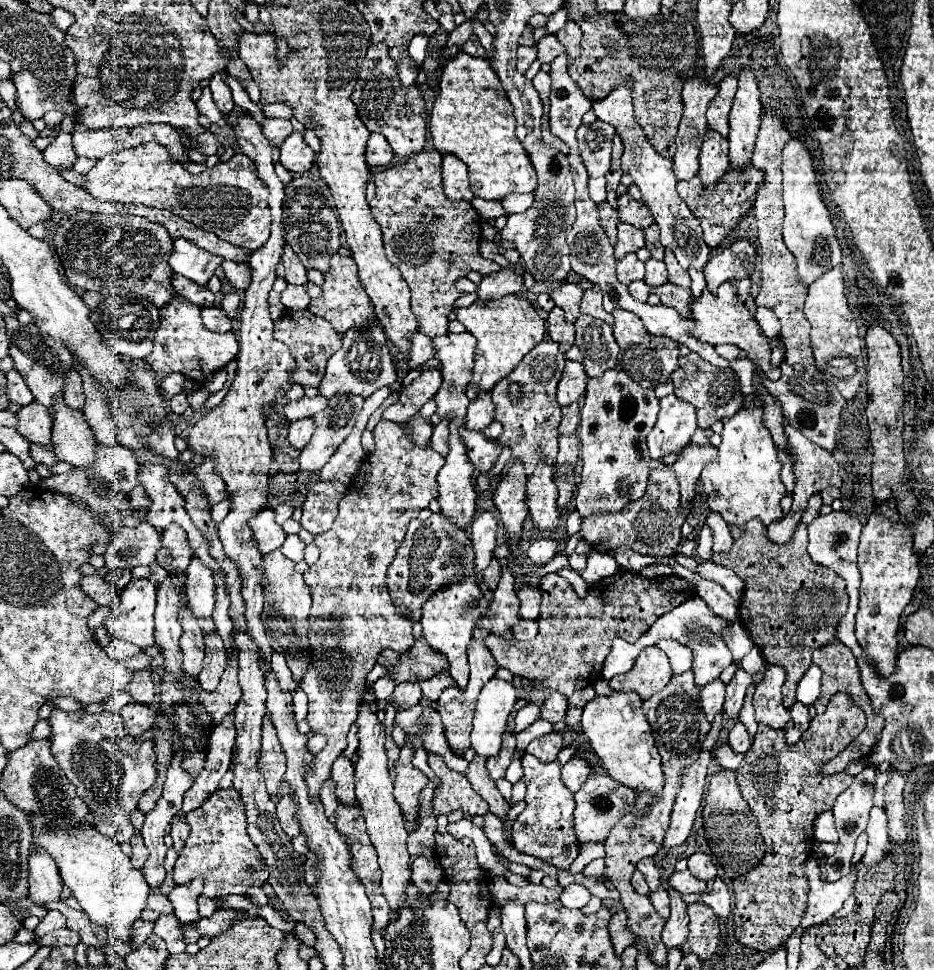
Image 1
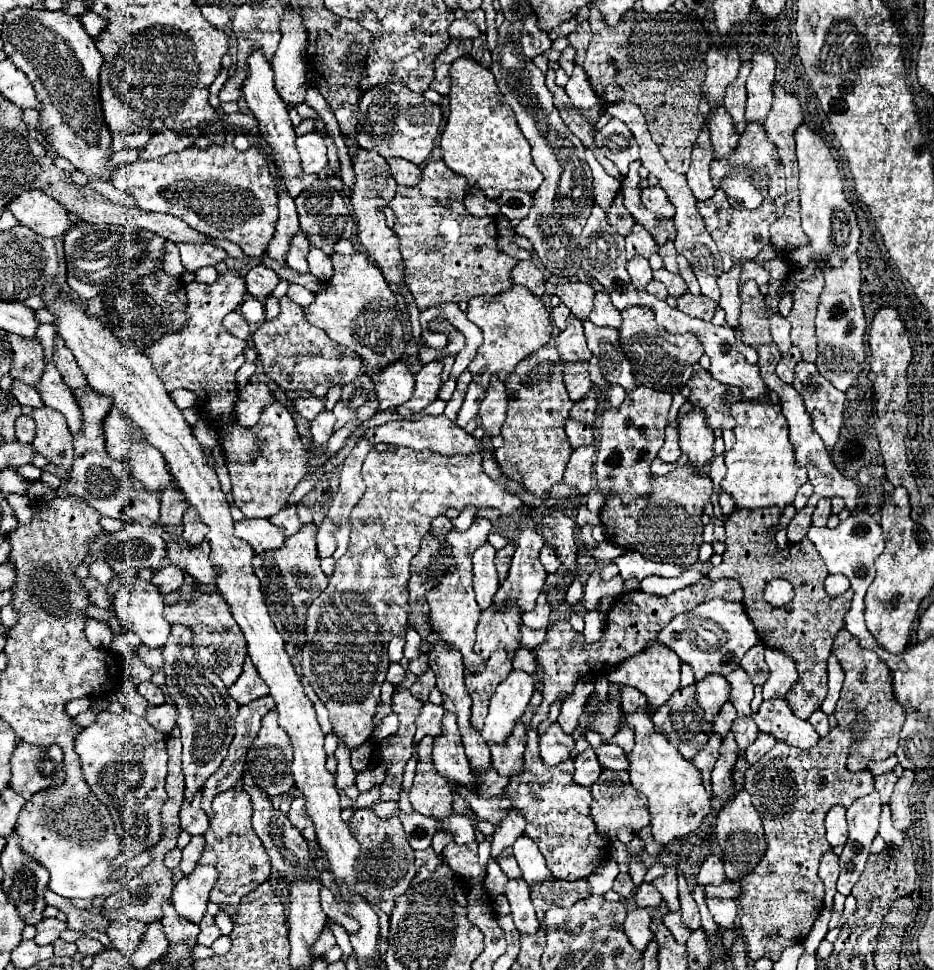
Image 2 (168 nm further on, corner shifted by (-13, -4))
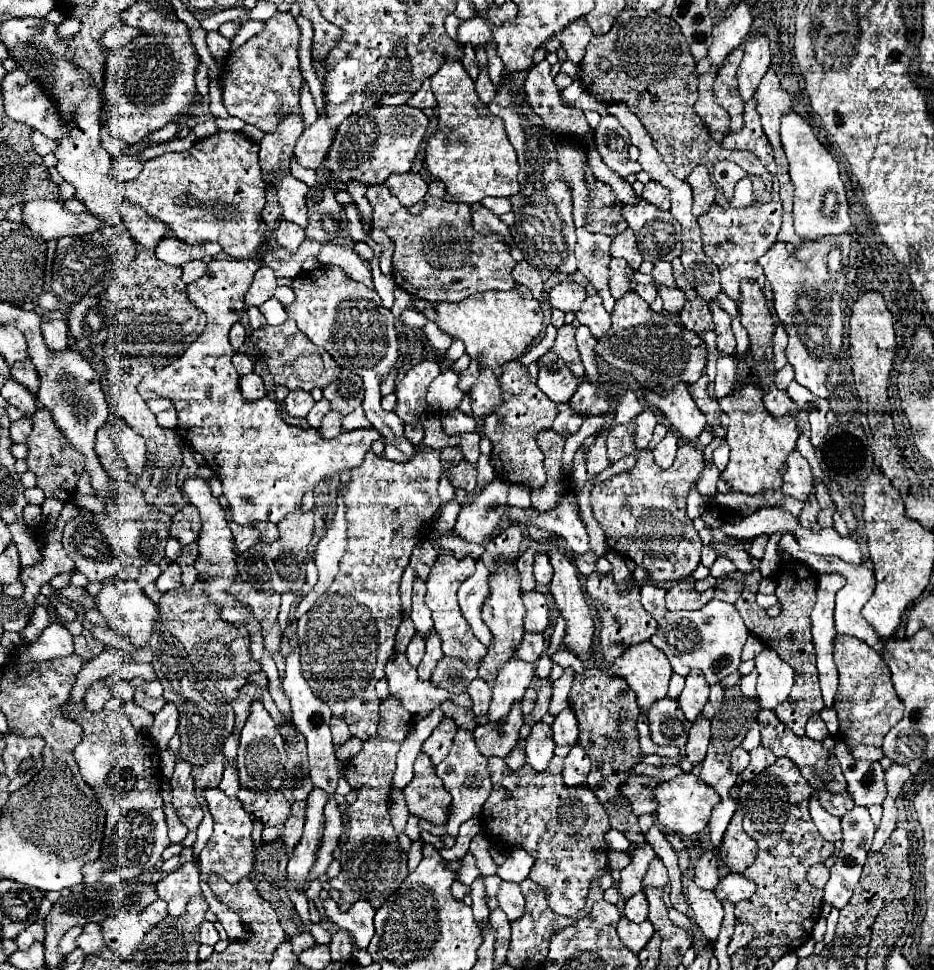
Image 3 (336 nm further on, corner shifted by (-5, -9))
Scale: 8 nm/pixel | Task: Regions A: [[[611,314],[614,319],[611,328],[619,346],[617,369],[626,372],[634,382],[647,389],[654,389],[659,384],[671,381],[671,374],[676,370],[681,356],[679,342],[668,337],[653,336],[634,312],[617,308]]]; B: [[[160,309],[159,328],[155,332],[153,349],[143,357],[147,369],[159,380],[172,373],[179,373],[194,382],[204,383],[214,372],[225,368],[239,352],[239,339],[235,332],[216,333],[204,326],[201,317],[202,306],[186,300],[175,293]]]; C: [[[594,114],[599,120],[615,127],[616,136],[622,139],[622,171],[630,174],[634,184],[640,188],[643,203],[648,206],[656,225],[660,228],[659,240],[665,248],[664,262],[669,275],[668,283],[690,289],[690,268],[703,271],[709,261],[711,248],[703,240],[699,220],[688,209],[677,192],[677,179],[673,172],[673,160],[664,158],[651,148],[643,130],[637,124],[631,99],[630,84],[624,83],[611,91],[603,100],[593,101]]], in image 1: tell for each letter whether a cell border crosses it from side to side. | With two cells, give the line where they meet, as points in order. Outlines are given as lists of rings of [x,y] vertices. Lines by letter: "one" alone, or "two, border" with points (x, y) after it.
A: one
B: one
C: two, border (665, 249), (667, 248), (675, 259), (688, 271)

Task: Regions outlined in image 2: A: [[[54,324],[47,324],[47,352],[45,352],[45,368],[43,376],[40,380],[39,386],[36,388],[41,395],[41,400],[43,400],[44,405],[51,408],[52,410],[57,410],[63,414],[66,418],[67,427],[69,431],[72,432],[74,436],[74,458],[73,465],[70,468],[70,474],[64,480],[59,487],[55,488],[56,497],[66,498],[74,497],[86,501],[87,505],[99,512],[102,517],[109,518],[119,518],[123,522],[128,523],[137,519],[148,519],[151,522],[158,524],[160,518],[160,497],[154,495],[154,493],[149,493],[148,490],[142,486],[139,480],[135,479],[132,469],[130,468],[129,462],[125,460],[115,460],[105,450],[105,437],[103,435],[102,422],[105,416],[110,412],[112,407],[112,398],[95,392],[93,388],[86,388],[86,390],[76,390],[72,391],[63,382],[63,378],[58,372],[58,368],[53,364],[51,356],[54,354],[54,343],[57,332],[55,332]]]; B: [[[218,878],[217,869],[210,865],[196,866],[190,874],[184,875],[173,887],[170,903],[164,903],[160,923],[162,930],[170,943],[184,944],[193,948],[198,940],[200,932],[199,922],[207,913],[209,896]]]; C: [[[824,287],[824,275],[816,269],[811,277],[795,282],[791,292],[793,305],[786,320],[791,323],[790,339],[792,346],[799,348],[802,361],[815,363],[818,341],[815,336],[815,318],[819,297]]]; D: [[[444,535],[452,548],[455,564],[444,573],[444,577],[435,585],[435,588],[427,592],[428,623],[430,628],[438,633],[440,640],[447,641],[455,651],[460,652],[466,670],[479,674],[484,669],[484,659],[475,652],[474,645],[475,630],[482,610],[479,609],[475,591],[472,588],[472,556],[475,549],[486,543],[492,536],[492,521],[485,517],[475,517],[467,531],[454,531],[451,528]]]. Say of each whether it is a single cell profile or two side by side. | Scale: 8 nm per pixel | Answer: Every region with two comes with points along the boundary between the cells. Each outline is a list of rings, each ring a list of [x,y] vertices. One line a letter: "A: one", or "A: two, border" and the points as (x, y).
A: two, border (74, 391), (74, 398), (81, 410), (81, 426), (76, 436)
B: two, border (170, 902), (182, 917), (198, 925)
C: one
D: one

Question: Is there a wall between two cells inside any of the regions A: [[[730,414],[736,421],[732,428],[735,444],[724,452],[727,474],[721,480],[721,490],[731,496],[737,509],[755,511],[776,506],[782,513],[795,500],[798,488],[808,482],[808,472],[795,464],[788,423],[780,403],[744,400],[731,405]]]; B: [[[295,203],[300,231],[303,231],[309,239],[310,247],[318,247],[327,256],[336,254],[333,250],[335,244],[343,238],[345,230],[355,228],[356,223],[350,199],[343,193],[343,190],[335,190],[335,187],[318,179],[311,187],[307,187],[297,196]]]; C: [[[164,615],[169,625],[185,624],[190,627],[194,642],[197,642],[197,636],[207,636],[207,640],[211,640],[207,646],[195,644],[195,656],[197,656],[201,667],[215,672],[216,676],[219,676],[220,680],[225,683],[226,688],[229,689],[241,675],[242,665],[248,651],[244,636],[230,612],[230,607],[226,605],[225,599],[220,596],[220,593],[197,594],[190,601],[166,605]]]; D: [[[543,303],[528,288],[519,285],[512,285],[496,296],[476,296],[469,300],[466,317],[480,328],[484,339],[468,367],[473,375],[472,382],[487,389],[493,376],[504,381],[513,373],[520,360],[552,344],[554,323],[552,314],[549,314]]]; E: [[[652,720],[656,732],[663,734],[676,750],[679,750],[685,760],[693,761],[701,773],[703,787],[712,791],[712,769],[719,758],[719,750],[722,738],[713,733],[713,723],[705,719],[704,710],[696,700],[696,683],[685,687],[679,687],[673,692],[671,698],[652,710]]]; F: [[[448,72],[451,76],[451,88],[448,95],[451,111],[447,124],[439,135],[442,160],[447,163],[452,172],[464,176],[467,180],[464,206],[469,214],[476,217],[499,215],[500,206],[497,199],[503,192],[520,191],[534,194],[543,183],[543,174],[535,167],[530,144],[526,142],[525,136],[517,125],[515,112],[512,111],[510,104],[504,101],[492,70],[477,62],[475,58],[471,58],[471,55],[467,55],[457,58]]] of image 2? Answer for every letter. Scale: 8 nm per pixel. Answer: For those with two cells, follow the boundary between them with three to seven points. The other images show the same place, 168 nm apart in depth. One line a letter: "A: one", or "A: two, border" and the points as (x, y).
A: one
B: one
C: one
D: one
E: two, border (712, 732), (707, 738), (706, 743), (692, 757), (693, 760)
F: two, border (468, 185), (475, 184), (489, 198), (496, 201)

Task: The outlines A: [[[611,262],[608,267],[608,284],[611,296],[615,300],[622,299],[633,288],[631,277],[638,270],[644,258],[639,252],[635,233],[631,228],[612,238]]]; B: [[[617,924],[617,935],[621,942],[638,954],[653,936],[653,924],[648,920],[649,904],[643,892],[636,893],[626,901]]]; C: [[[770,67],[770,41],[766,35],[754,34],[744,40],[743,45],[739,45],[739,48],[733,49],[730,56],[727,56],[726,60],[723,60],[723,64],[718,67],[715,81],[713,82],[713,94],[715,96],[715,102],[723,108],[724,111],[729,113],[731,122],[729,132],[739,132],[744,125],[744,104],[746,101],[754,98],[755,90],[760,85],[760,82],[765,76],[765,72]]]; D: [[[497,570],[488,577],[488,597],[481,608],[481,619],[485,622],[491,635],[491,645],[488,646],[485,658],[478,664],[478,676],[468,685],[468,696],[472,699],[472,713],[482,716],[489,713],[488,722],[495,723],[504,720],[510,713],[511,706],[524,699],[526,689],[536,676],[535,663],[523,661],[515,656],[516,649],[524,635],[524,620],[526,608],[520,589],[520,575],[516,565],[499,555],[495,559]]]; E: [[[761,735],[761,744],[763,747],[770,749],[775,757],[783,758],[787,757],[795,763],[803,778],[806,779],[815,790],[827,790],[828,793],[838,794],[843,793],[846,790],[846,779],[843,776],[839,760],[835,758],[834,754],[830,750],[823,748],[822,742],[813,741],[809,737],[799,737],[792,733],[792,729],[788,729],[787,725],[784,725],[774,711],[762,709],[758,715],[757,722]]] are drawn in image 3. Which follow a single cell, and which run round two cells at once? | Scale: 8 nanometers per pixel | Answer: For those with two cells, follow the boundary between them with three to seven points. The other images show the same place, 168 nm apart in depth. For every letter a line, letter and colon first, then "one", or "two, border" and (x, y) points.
A: two, border (612, 258), (622, 258), (633, 270)
B: two, border (622, 916), (624, 915), (633, 922), (647, 920)
C: two, border (743, 45), (743, 54), (735, 74), (739, 97), (744, 102)
D: two, border (514, 656), (497, 671), (488, 711)
E: one

